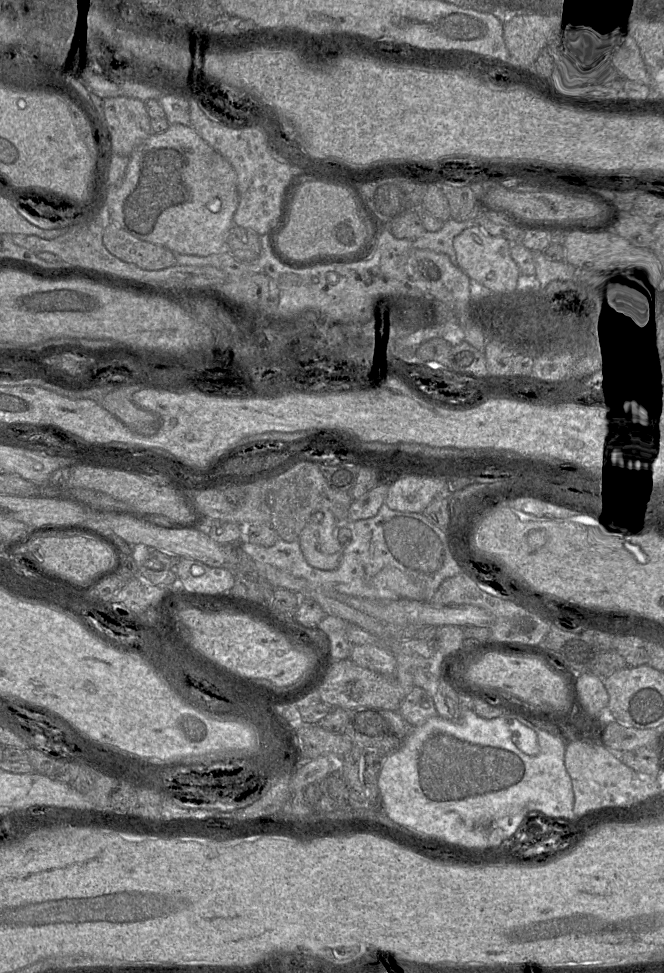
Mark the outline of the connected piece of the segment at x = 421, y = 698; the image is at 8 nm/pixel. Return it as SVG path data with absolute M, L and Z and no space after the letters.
M416 686L406 695L398 712L412 726L418 726L427 719L437 716L433 698Z

